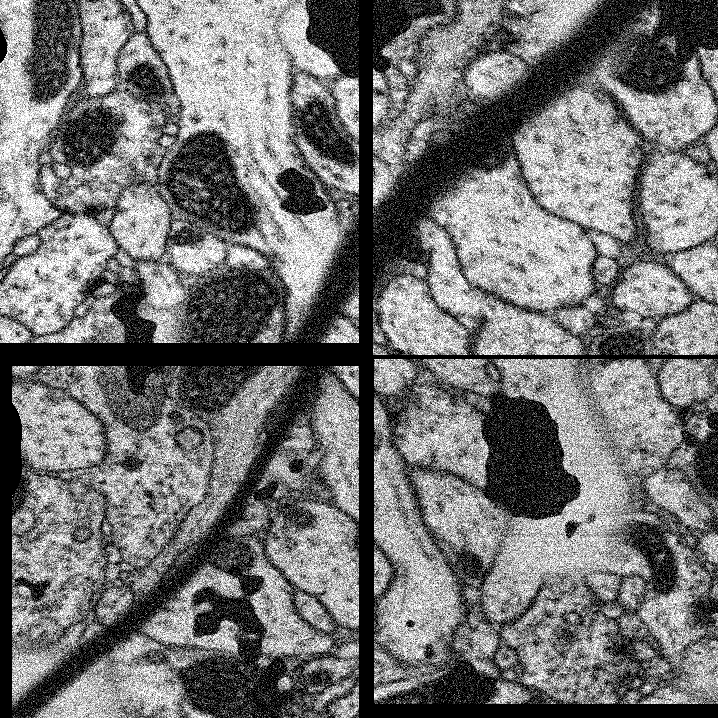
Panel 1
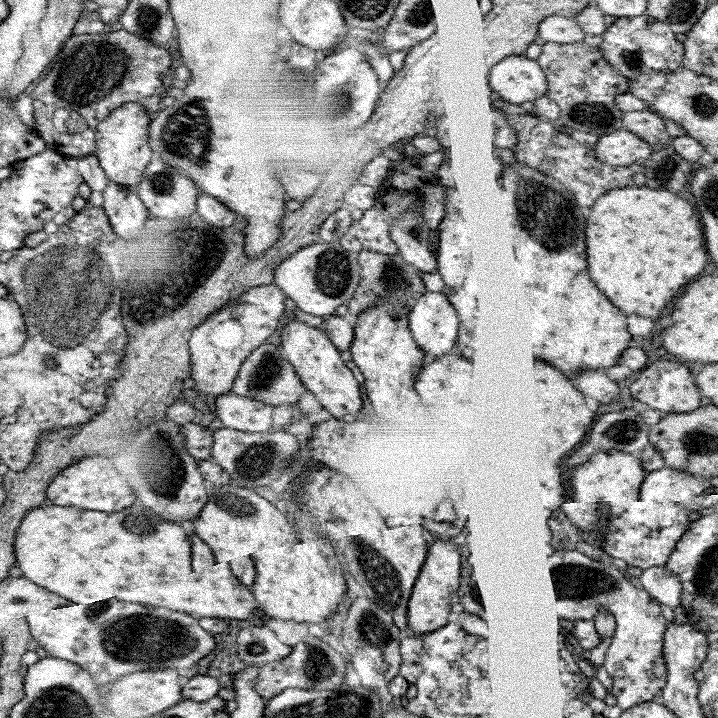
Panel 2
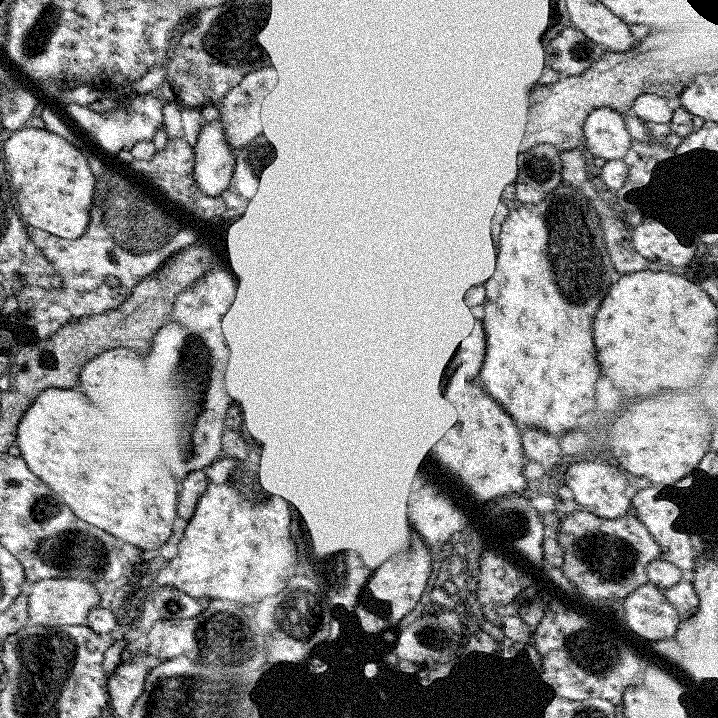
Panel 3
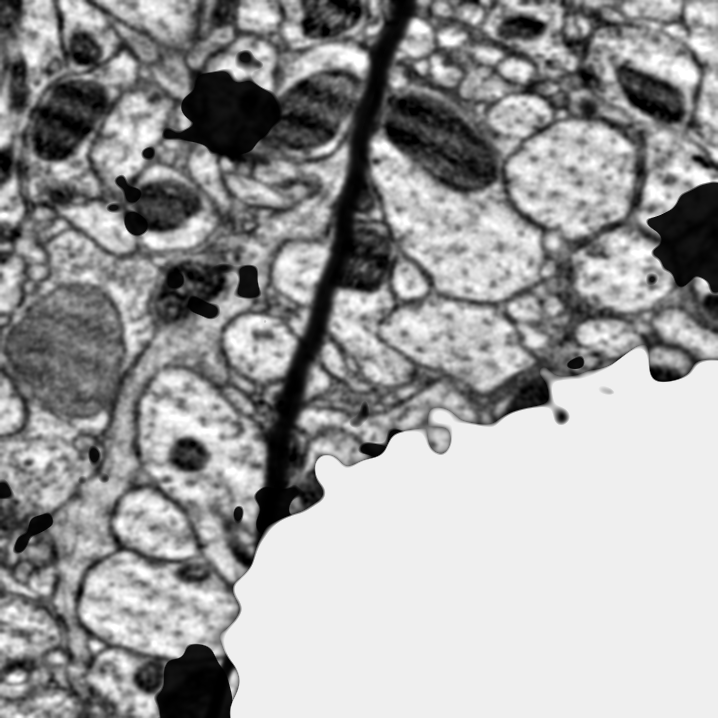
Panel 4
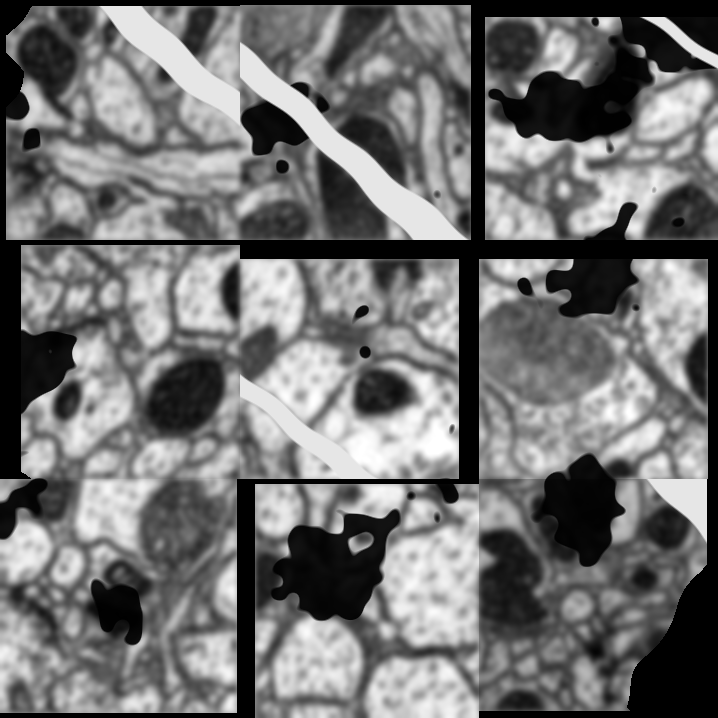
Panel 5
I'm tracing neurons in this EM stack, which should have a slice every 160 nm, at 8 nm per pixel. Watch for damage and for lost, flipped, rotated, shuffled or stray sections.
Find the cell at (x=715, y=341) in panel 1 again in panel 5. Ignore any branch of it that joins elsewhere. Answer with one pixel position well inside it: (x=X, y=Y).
(x=194, y=394)

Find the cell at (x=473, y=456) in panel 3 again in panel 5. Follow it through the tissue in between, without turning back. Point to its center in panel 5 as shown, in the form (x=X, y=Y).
(x=372, y=495)

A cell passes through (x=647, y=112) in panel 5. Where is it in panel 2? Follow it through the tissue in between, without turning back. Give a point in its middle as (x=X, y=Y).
(x=314, y=355)

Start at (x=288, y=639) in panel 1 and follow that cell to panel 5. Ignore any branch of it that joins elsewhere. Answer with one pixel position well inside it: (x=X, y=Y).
(x=248, y=300)

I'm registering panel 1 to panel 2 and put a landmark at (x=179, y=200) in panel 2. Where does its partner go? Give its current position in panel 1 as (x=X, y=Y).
(x=208, y=242)

